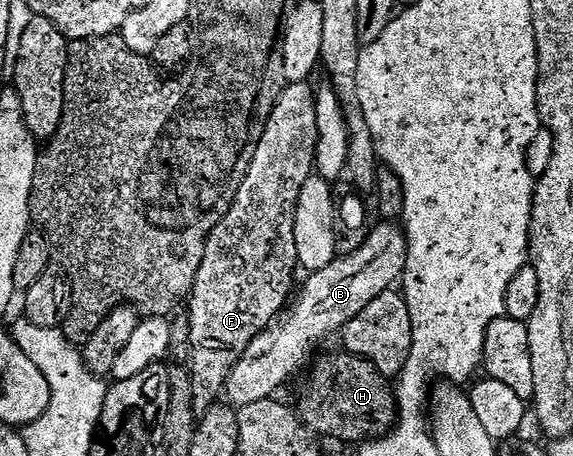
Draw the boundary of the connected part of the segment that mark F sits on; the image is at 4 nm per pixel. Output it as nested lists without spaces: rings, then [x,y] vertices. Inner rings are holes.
[[[310,81],[287,83],[280,94],[280,98],[273,104],[273,112],[265,124],[265,132],[257,144],[255,155],[249,164],[249,172],[245,176],[245,180],[241,184],[241,188],[229,208],[229,212],[220,220],[217,228],[211,230],[211,235],[207,237],[205,256],[201,260],[201,268],[197,272],[197,280],[193,284],[189,295],[189,303],[191,302],[191,311],[189,311],[191,320],[191,344],[189,347],[191,370],[189,369],[189,377],[191,380],[191,391],[193,392],[193,408],[197,412],[207,410],[220,401],[227,384],[227,377],[231,375],[231,369],[237,364],[237,360],[245,352],[245,348],[249,348],[249,344],[259,335],[260,330],[267,329],[267,327],[283,313],[285,307],[288,305],[289,299],[292,297],[293,287],[296,285],[295,270],[297,271],[297,267],[299,266],[297,240],[295,239],[297,200],[301,196],[301,188],[305,184],[305,180],[309,180],[313,176],[313,171],[315,170],[315,149],[317,148],[317,104],[315,103],[317,90],[314,85],[312,87],[311,85],[312,83]]]

